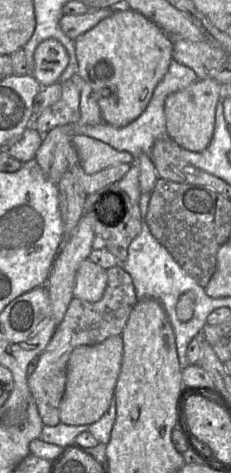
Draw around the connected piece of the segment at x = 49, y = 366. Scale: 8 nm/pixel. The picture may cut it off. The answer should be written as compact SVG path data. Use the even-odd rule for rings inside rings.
M122 266L112 267L106 272L107 287L102 299L95 303L76 297L72 299L63 321L57 326L49 344L40 354L35 371L28 376L29 390L46 426L56 426L60 423L59 409L66 388L67 364L73 350L80 346L96 345L112 336L121 335L138 303L132 278Z

